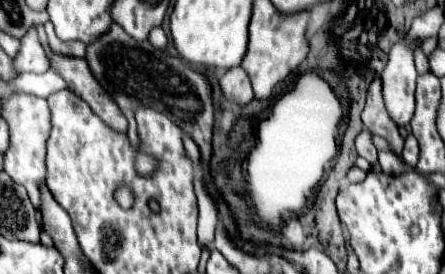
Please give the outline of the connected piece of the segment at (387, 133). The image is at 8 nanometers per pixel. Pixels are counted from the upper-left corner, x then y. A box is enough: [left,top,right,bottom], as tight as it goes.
[361,79,403,157]

